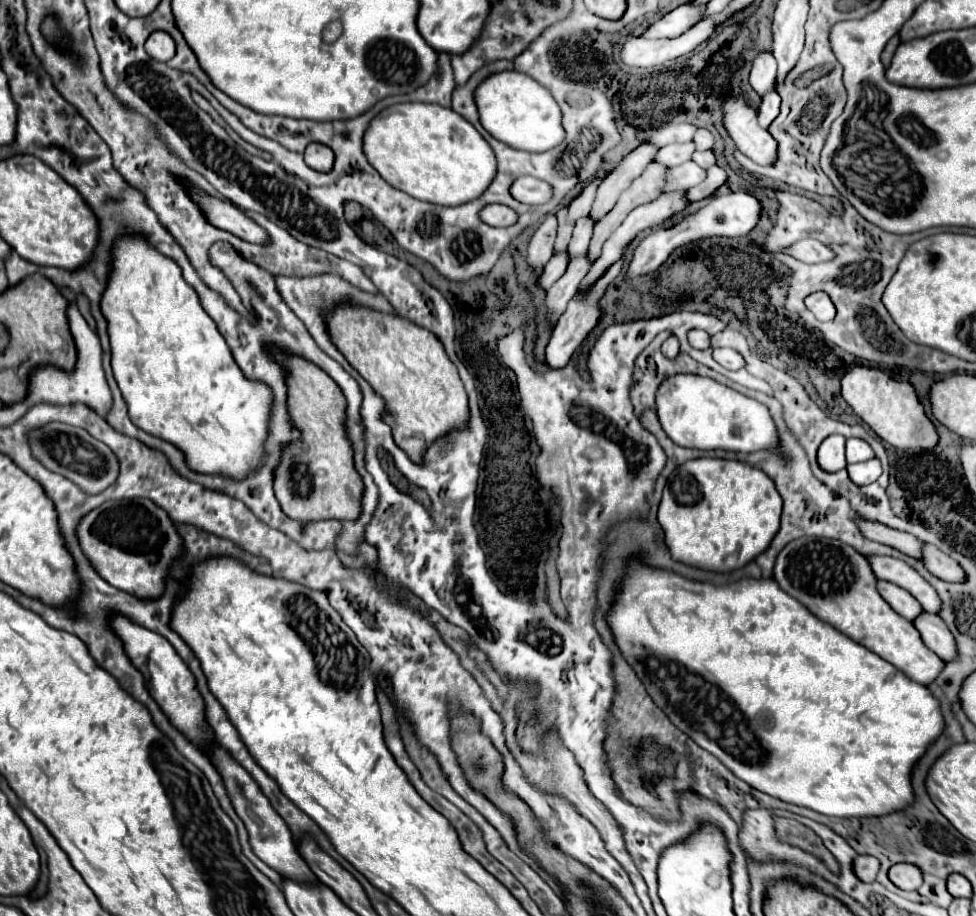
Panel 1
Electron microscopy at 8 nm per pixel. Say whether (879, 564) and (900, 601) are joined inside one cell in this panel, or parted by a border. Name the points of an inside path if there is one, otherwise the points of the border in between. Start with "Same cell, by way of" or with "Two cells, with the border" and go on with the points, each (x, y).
Two cells, with the border (877, 579), (892, 582), (892, 584), (895, 584), (896, 586), (903, 588), (904, 590), (906, 590), (906, 592), (909, 592), (922, 605), (923, 611)

